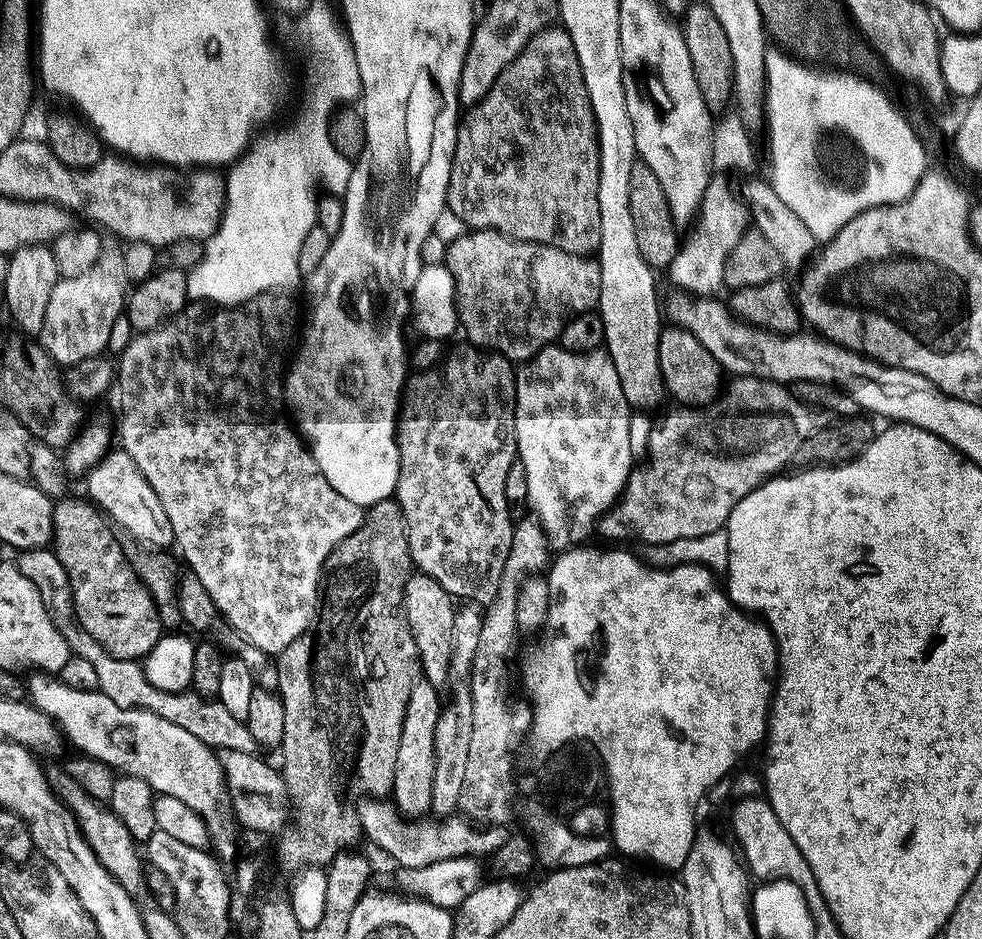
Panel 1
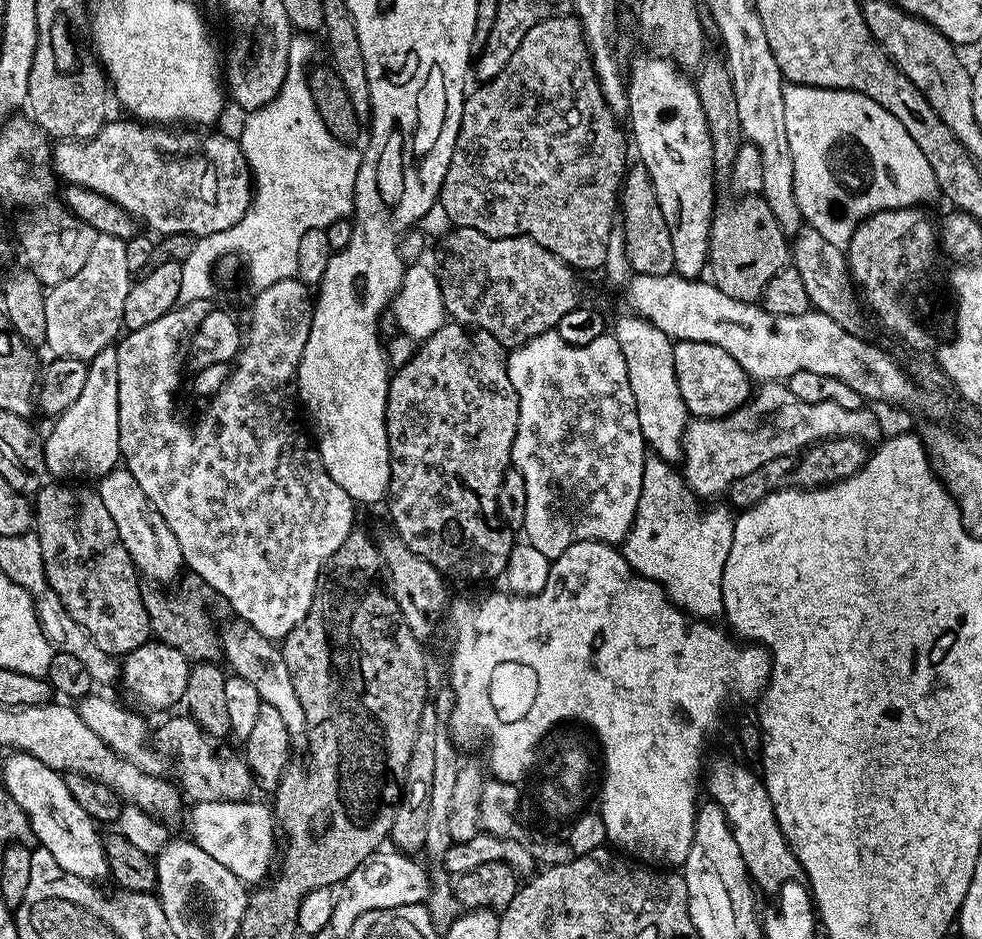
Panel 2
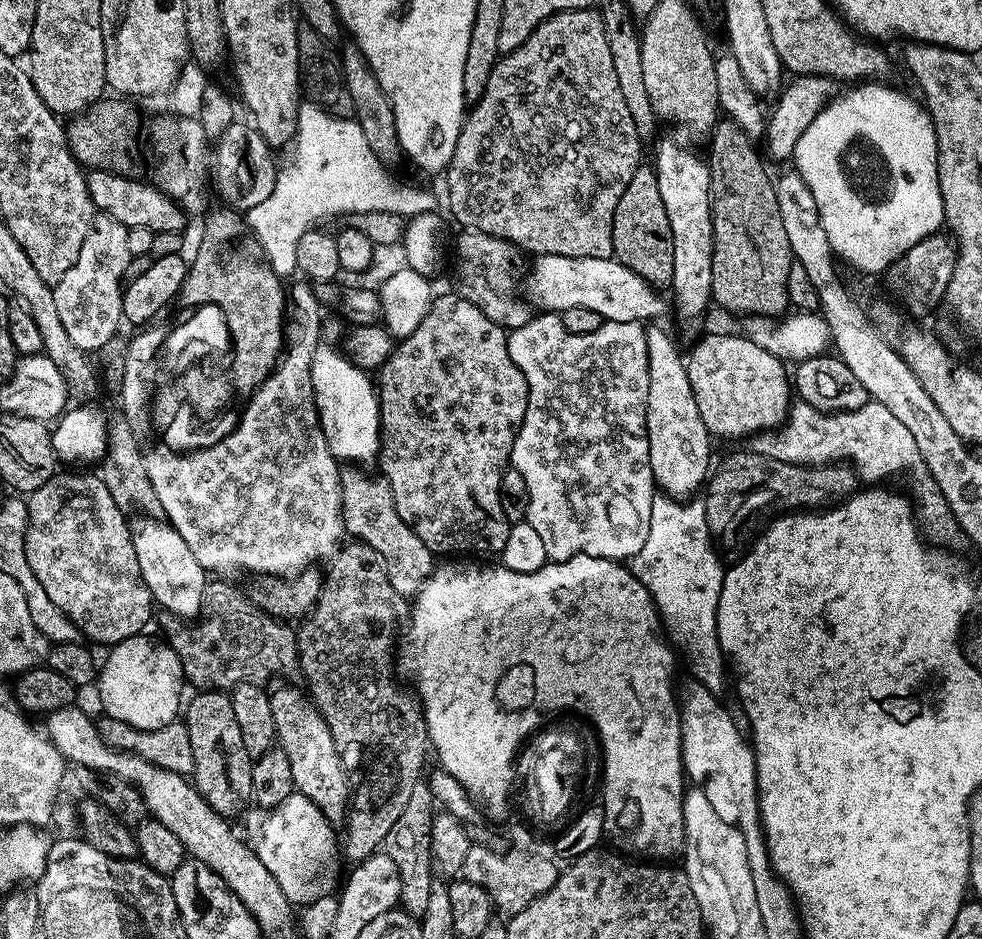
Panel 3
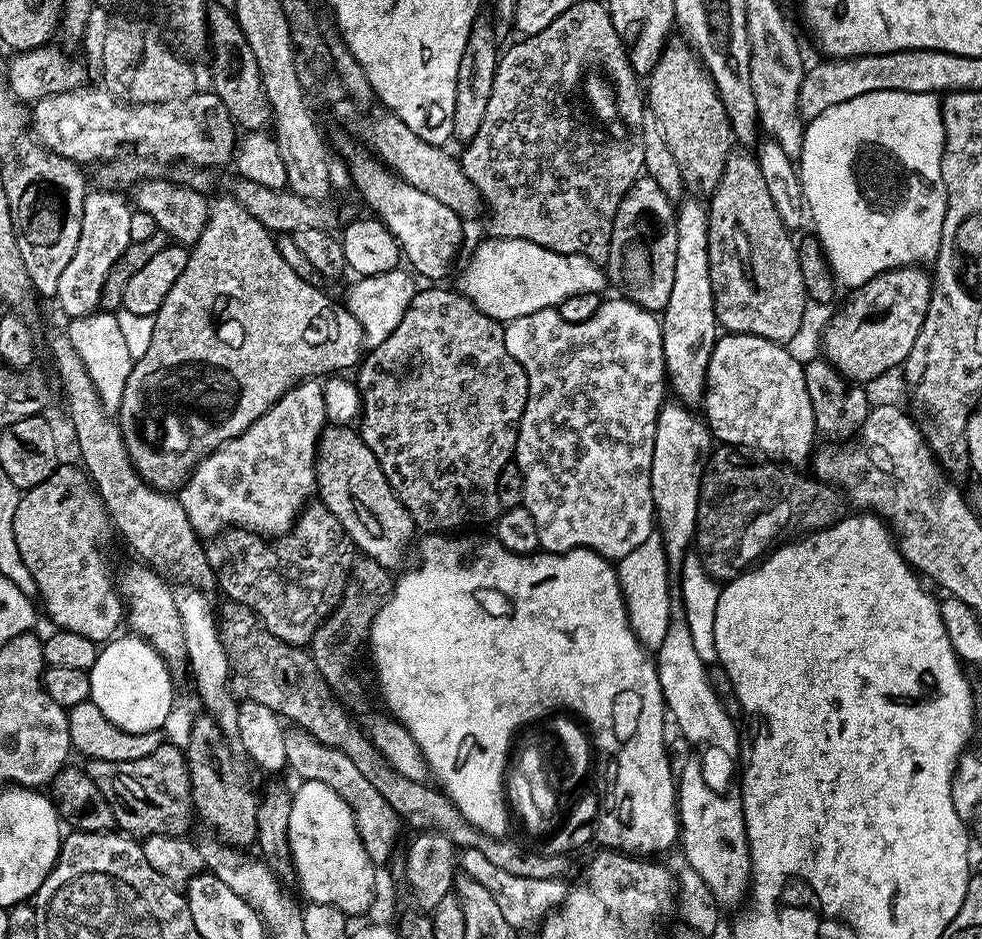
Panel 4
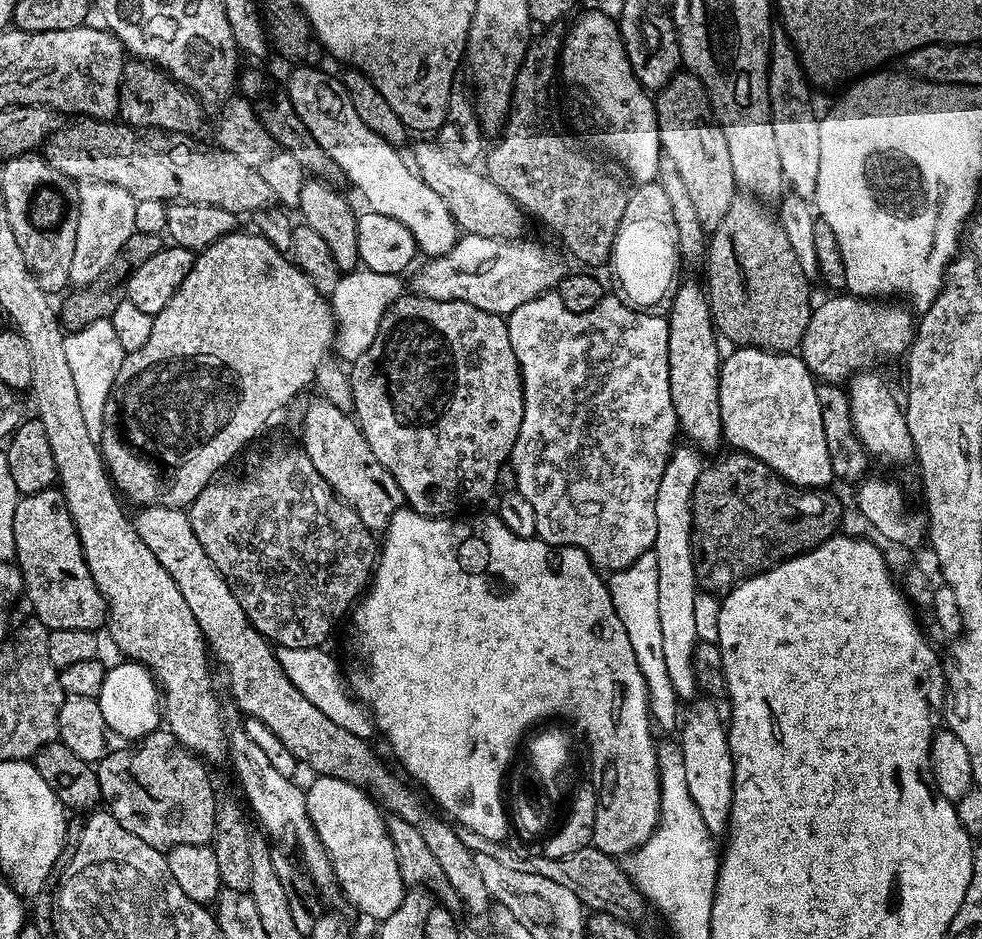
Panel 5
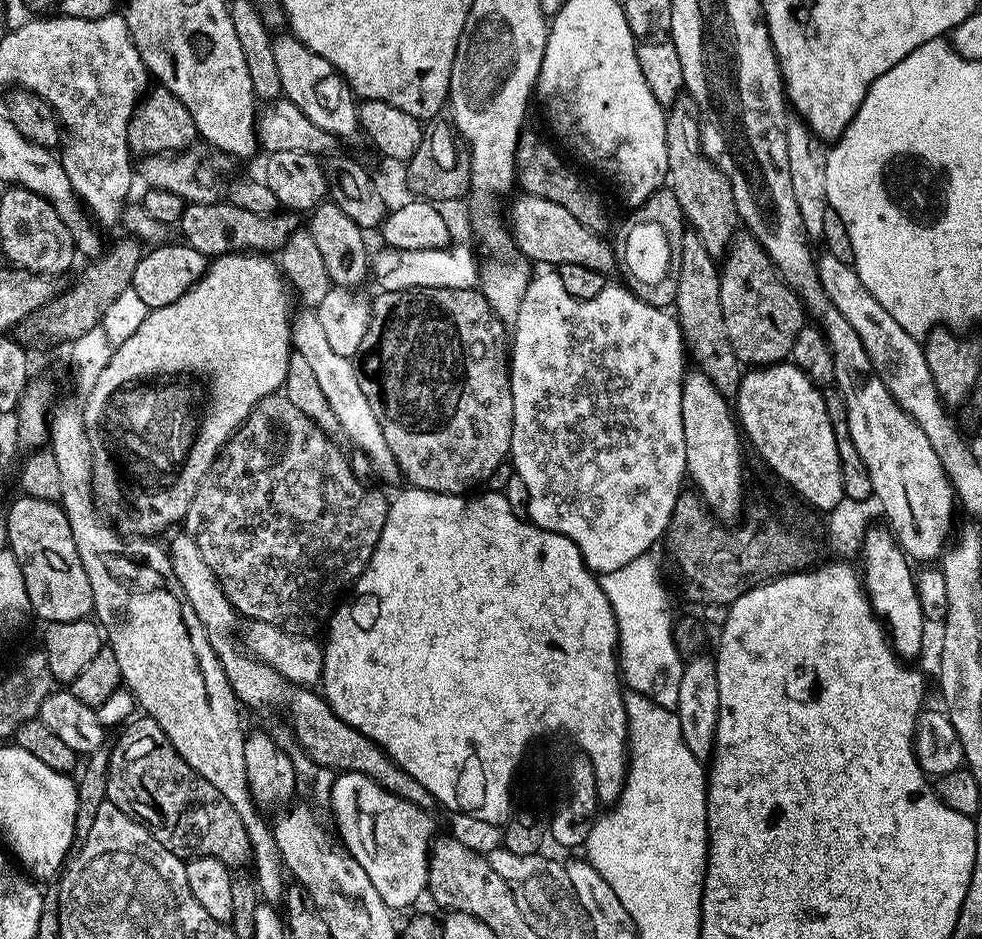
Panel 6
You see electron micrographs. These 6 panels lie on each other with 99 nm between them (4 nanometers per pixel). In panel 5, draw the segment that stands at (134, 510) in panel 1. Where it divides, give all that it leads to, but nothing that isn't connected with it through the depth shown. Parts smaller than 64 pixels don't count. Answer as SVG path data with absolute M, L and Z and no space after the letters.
M231 719L227 721L226 756L227 759L232 759L232 766L236 770L236 780L238 783L240 783L240 788L242 791L244 791L245 798L248 799L248 802L246 801L247 807L250 809L250 812L250 807L252 807L252 812L254 815L257 816L258 819L260 819L261 826L269 832L269 834L267 833L267 835L269 837L277 836L277 838L280 840L296 840L297 846L300 847L300 852L298 851L298 856L299 859L302 861L304 868L307 869L307 871L310 873L312 879L317 885L323 886L323 884L326 883L327 880L330 880L330 865L328 862L328 853L324 851L323 846L320 844L320 839L316 836L316 831L312 828L312 823L308 820L308 801L306 799L305 789L303 787L299 788L299 786L296 785L294 781L292 781L292 778L289 778L287 775L285 775L285 773L278 771L276 767L274 767L273 764L270 762L270 758L267 756L267 754L264 753L264 751L261 750L261 748L257 746L254 742L250 742L250 734L246 734L246 730L244 729L243 723L241 723L239 719L237 721Z

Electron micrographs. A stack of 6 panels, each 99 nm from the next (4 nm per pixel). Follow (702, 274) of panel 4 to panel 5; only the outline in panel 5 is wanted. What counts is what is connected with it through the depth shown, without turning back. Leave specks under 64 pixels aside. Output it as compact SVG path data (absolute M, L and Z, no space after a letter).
M688 280L677 287L672 306L666 313L668 329L670 330L670 398L674 402L674 414L678 421L679 431L683 439L692 447L700 449L701 453L709 454L724 440L722 428L722 410L718 408L718 378L722 363L722 351L716 345L718 333L712 322L712 311L708 305L705 289L694 281Z

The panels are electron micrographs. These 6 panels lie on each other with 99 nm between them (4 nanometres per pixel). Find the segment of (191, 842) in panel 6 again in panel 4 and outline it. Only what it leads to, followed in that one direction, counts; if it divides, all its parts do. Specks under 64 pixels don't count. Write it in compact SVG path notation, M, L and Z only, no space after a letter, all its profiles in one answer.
M165 743L146 758L134 762L102 762L88 760L88 776L110 804L115 827L133 838L152 835L183 837L194 820L191 780L185 753L174 745Z

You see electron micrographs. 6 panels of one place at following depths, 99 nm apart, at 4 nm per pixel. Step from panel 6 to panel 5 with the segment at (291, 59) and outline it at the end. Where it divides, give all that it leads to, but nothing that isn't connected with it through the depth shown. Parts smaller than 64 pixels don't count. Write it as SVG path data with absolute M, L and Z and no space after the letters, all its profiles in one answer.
M296 66L291 69L286 97L293 104L298 117L302 118L307 129L313 134L314 140L342 168L347 183L351 187L356 187L364 195L364 200L368 203L365 205L371 211L382 214L387 220L396 220L402 226L406 226L406 230L410 230L410 234L414 238L417 249L423 255L425 252L425 257L441 256L449 252L457 242L458 227L446 202L434 190L430 190L423 178L410 167L409 161L407 159L404 161L396 153L399 151L393 145L378 138L378 134L374 134L374 130L370 130L370 126L366 126L366 122L362 122L362 118L358 118L357 112L354 111L354 105L350 103L350 94L346 94L343 79L339 75L331 76L322 69L323 67L320 66Z

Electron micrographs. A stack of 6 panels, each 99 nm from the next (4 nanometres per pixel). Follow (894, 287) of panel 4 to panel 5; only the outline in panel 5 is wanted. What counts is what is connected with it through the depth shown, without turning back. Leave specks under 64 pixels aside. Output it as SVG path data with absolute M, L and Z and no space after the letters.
M832 294L829 300L821 304L819 301L813 307L798 355L817 381L843 385L855 372L871 369L887 356L903 357L907 353L914 331L914 316L912 320L911 315L913 313L900 302L885 302L880 298L853 294Z

